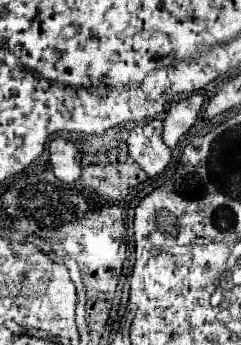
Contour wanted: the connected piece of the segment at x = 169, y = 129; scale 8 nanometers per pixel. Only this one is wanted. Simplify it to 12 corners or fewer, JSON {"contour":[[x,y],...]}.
{"contour":[[201,95],[169,107],[163,119],[163,141],[173,149],[191,129],[201,107]]}

